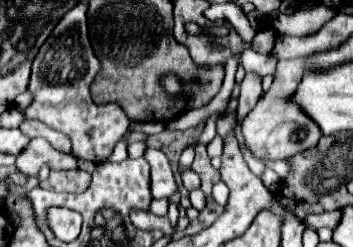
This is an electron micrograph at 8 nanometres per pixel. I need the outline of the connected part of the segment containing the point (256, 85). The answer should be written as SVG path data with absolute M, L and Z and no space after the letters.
M246 74L244 82L240 84L240 96L238 96L238 118L244 118L250 108L254 108L254 104L258 102L262 94L262 86L260 86L260 78L256 74Z

